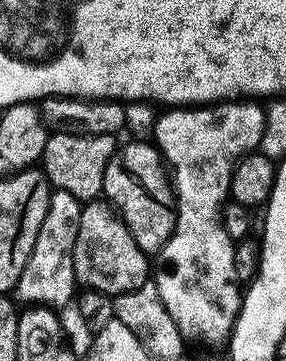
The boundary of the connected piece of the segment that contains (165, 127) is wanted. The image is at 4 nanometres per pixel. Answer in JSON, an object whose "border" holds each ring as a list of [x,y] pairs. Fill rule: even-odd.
{"border":[[[250,98],[240,100],[232,100],[221,104],[207,104],[205,106],[174,106],[166,112],[154,124],[153,143],[159,152],[162,153],[162,159],[169,171],[172,173],[172,187],[174,190],[174,208],[177,210],[176,226],[174,233],[168,238],[168,242],[156,254],[156,263],[152,268],[152,282],[160,290],[160,298],[164,298],[164,306],[168,306],[168,314],[172,314],[172,322],[176,322],[176,326],[180,330],[180,334],[187,341],[207,340],[210,344],[218,344],[229,341],[230,333],[234,331],[234,323],[238,317],[238,311],[242,305],[243,289],[240,282],[236,278],[236,266],[234,265],[234,246],[236,241],[233,240],[228,233],[226,227],[222,225],[222,209],[227,203],[230,194],[230,176],[234,172],[234,168],[238,165],[238,161],[243,156],[249,156],[261,145],[264,138],[264,128],[266,126],[266,108],[261,103],[255,102]]]}

